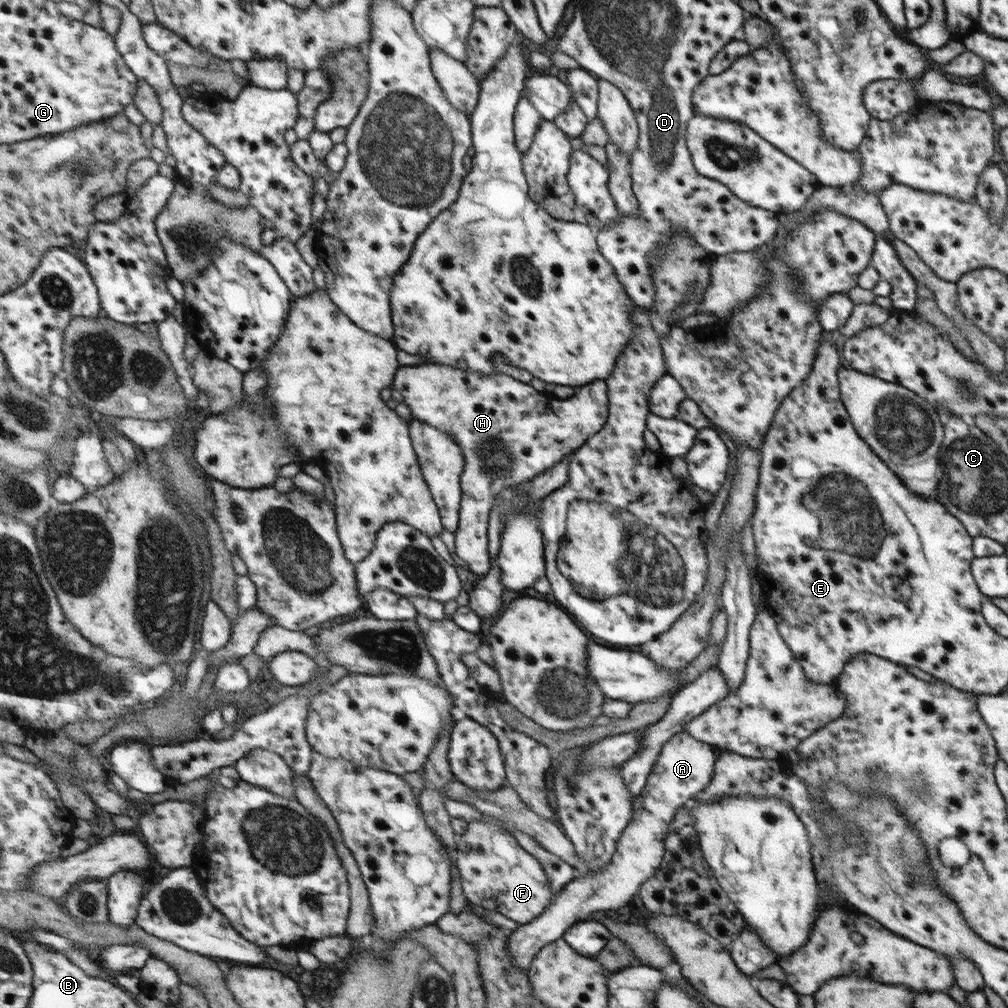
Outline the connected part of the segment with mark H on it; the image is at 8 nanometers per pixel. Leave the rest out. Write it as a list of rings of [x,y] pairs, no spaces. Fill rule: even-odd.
[[[423,363],[399,367],[393,387],[411,408],[415,420],[451,434],[464,450],[465,467],[461,475],[463,499],[460,527],[455,534],[455,551],[468,564],[470,572],[477,575],[486,575],[492,570],[489,550],[490,516],[503,491],[508,486],[531,481],[552,468],[565,455],[573,453],[591,436],[599,433],[608,420],[607,385],[604,380],[592,380],[591,383],[576,388],[570,397],[562,399],[562,396],[553,396],[550,392],[537,392],[533,384],[525,384],[505,373],[480,374],[445,364]]]

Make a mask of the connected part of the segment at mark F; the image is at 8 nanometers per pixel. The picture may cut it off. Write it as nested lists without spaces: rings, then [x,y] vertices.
[[[469,822],[467,832],[458,838],[454,852],[462,889],[471,904],[503,914],[521,925],[532,923],[550,906],[551,894],[543,864],[523,848],[506,828],[487,822]]]

